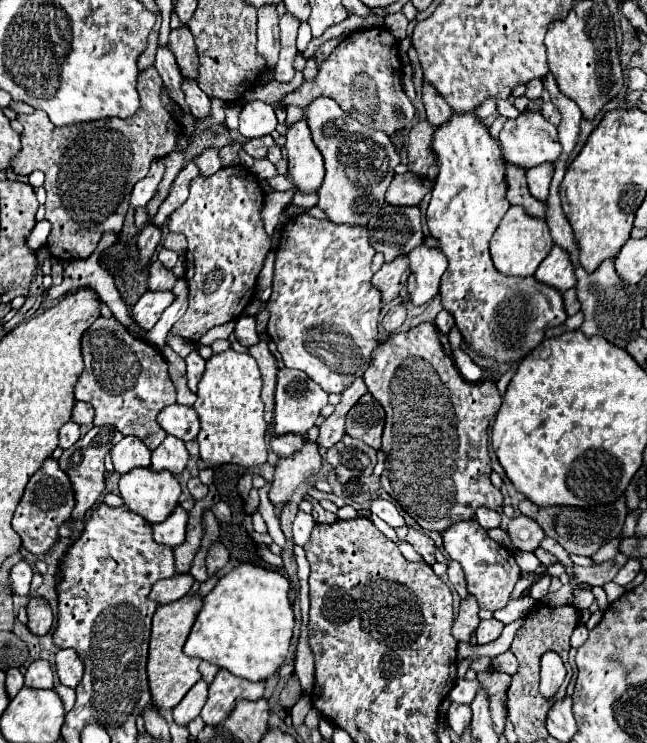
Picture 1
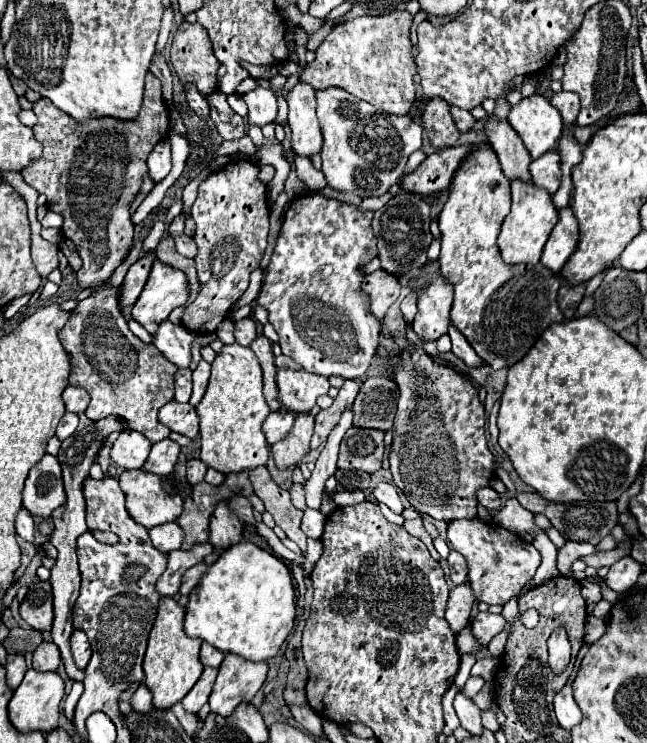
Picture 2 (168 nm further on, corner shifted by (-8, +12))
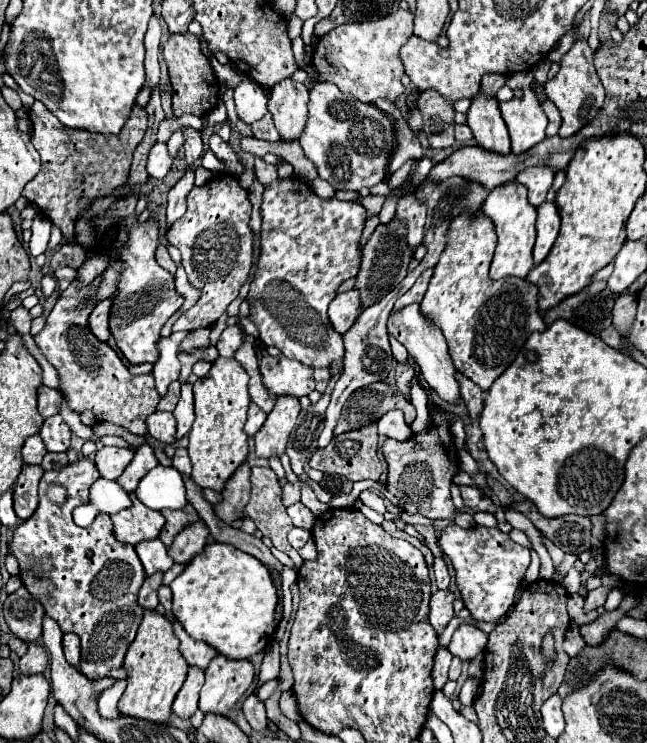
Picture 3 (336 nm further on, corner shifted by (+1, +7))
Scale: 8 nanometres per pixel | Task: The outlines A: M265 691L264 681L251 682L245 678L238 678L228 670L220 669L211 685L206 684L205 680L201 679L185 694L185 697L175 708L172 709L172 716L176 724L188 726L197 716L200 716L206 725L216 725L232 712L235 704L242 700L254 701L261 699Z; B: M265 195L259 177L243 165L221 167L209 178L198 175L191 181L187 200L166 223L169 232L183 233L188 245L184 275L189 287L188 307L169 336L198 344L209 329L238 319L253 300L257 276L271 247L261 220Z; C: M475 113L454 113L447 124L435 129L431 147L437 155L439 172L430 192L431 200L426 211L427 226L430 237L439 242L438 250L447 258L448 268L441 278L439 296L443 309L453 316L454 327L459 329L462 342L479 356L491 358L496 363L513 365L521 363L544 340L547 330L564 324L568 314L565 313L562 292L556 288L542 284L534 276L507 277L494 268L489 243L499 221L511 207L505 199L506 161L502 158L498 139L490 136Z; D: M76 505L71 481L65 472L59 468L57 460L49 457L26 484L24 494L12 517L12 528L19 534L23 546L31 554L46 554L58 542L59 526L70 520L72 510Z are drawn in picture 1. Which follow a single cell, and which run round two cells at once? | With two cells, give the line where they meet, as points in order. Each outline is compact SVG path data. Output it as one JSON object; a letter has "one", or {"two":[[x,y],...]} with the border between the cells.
{"A":{"two":[[210,685],[207,688],[207,696],[200,710],[200,715]]},"B":"one","C":"one","D":"one"}

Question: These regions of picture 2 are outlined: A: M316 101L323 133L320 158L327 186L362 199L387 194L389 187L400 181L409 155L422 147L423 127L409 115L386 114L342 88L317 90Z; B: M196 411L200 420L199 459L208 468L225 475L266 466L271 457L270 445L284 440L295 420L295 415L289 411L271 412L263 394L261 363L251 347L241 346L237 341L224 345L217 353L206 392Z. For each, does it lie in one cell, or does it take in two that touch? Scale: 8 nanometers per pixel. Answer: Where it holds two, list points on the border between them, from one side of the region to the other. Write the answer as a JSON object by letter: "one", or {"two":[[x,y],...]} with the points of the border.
{"A":"one","B":{"two":[[271,412],[262,424],[262,431],[269,445]]}}

